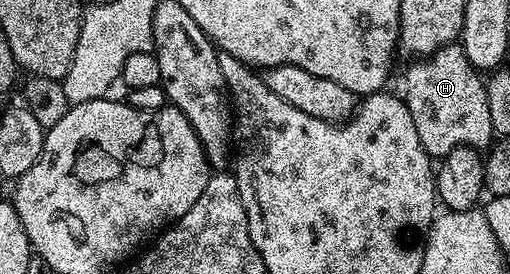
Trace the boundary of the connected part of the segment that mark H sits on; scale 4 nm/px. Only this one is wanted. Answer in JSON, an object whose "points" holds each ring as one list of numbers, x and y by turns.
{"points":[[459,42,439,47,433,55,412,61,404,75,402,98,414,117,418,141,433,157,449,155,459,147,484,149,493,142,490,104,486,102,486,79,466,57]]}

